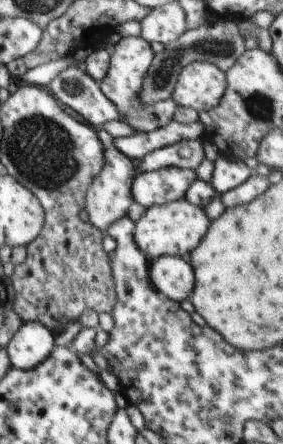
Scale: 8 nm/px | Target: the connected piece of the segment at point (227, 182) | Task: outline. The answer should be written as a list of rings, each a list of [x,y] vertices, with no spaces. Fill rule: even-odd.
[[[219,156],[214,164],[210,184],[220,196],[243,184],[251,176],[251,170],[241,159],[232,160],[227,156]]]

